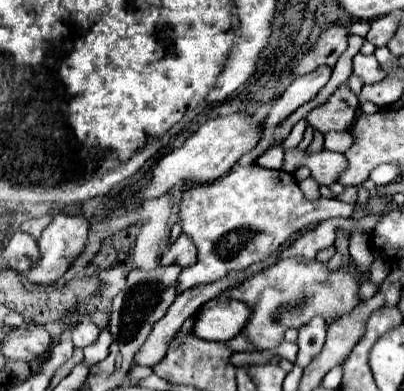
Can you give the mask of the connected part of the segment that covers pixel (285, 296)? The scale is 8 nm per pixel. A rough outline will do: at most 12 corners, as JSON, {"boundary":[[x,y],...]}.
{"boundary":[[282,259],[232,289],[258,351],[360,303],[356,269]]}

